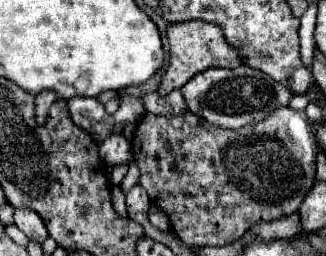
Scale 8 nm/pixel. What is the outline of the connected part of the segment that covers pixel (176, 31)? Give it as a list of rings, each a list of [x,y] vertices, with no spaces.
[[[186,21],[186,23],[174,23],[168,25],[168,41],[170,41],[170,63],[164,73],[160,95],[168,95],[174,89],[180,89],[192,75],[206,71],[210,67],[240,67],[246,65],[246,59],[242,55],[242,49],[232,47],[232,43],[226,41],[224,29],[216,23],[206,21]]]

